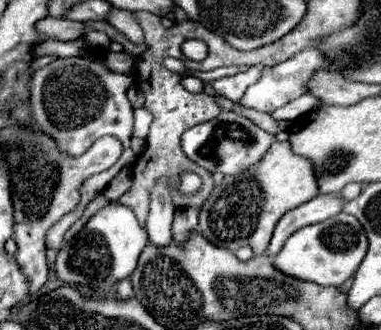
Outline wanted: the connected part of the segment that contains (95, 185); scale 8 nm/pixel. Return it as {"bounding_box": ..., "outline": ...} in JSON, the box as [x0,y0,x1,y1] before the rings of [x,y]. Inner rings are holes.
{"bounding_box":[31,58,136,250],"outline":[[[57,58],[55,62],[47,64],[41,70],[35,70],[31,78],[31,110],[37,126],[43,134],[51,136],[57,142],[57,148],[67,156],[79,156],[89,150],[89,146],[101,136],[115,136],[123,142],[123,154],[119,160],[103,172],[87,178],[81,184],[81,202],[79,206],[65,214],[55,226],[47,232],[47,248],[59,250],[63,244],[63,234],[77,222],[87,204],[97,198],[108,186],[109,182],[125,166],[135,162],[136,155],[129,146],[131,132],[133,132],[133,108],[127,100],[127,90],[133,84],[131,76],[109,72],[103,64],[89,60],[89,58]]]}

